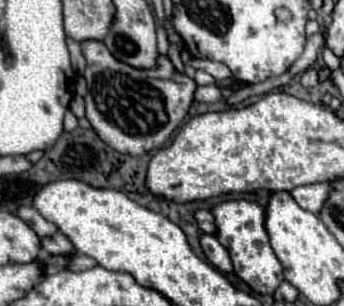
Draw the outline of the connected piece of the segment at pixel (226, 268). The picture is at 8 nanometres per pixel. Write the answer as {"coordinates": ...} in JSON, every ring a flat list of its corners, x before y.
{"coordinates":[[202,235,200,237,200,243,202,243,202,249,208,257,208,261,222,273,232,273,232,261,230,261,230,255,228,251,220,245,220,241,214,237,214,235]]}

